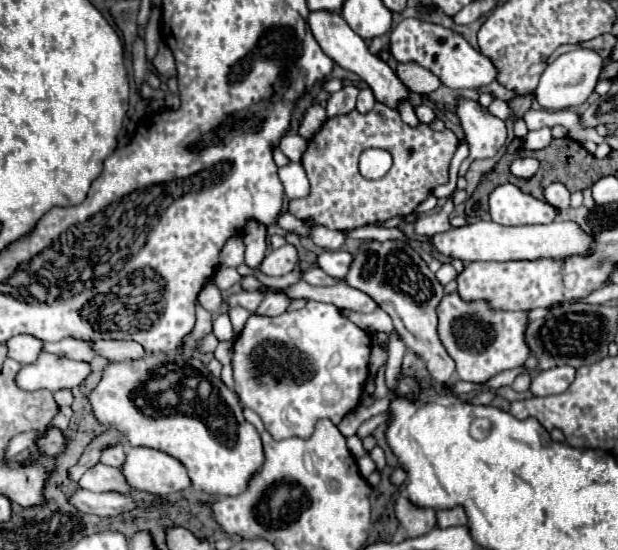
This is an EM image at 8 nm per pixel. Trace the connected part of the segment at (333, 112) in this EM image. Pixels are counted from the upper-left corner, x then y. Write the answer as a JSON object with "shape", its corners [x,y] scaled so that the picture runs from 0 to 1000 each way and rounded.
{"shape":[[[558,155],[552,165],[539,169],[536,180],[529,184],[529,213],[545,213],[555,205],[565,205],[574,195],[581,162],[574,155]]]}

